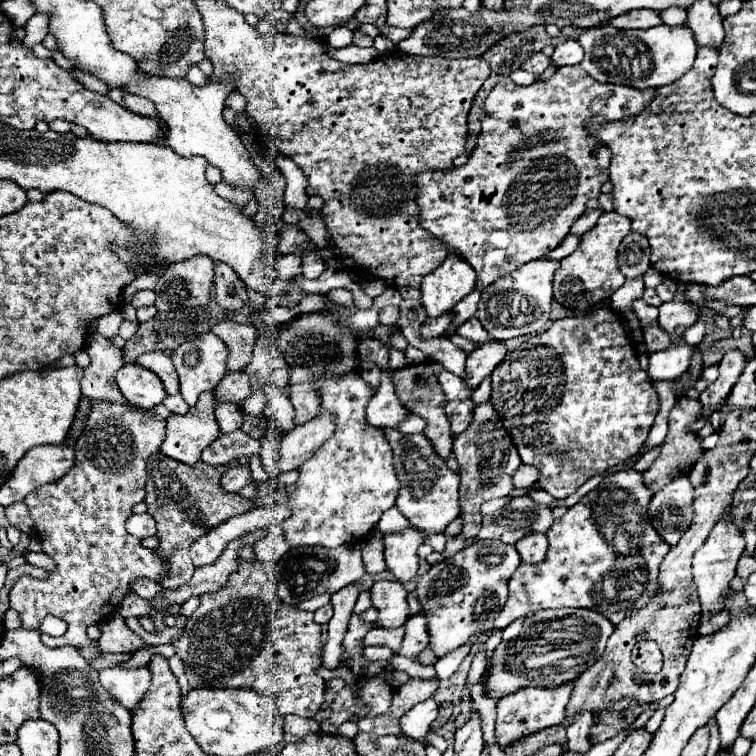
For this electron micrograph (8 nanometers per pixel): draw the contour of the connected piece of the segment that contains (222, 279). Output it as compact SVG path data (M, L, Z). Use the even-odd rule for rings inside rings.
M221 262L215 266L215 292L217 292L215 298L225 312L241 310L249 302L243 280L237 278L237 274Z

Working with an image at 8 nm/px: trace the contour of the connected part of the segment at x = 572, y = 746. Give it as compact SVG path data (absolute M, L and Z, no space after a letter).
M579 712L573 716L573 724L567 728L567 750L585 754L591 748L589 726L593 724L591 712Z

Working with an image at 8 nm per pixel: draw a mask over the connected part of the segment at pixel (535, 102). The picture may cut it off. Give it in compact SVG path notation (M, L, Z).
M563 66L559 68L549 80L545 82L533 82L531 86L517 86L511 78L503 78L495 84L495 88L489 92L489 96L483 102L483 114L481 114L481 134L477 138L477 146L469 154L469 160L465 166L451 168L451 170L419 170L415 176L415 186L417 186L417 206L419 206L419 226L429 230L435 238L445 240L447 250L459 254L475 272L477 272L477 290L485 290L489 284L493 284L497 278L511 274L519 266L527 264L529 260L545 258L563 238L569 234L575 218L585 212L585 204L591 198L601 196L601 186L609 180L609 162L611 162L611 152L597 144L595 138L591 138L585 132L585 122L593 116L605 116L605 118L621 118L625 114L639 114L645 110L655 96L655 90L635 90L631 86L615 86L615 84L599 84L595 82L581 66Z

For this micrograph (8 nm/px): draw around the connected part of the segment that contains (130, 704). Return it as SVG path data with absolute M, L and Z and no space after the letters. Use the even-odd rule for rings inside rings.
M111 668L99 674L101 684L127 710L133 710L151 686L151 672L147 668Z

